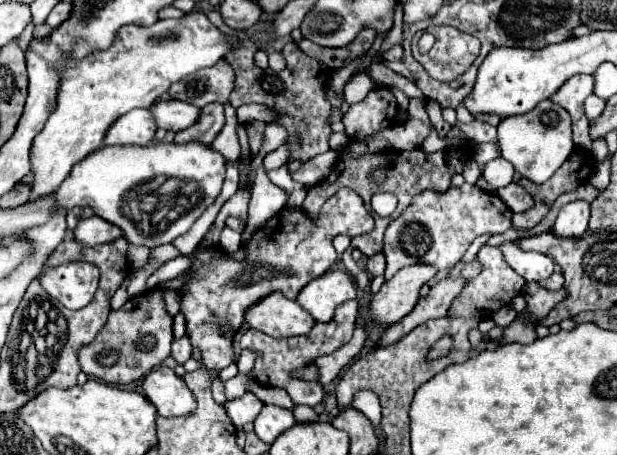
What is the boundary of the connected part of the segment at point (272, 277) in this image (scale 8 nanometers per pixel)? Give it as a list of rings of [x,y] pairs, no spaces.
[[[340,189],[322,205],[318,219],[306,219],[302,211],[294,209],[282,209],[274,215],[274,219],[244,245],[248,251],[246,261],[234,261],[230,257],[216,259],[212,251],[200,253],[194,263],[194,277],[182,287],[180,311],[186,315],[186,331],[192,345],[202,351],[206,367],[224,369],[234,361],[232,335],[242,327],[242,315],[250,303],[256,303],[270,291],[282,291],[288,299],[294,299],[302,285],[334,265],[336,251],[332,239],[336,235],[354,237],[370,233],[372,229],[374,219],[366,211],[362,197],[352,189]]]

